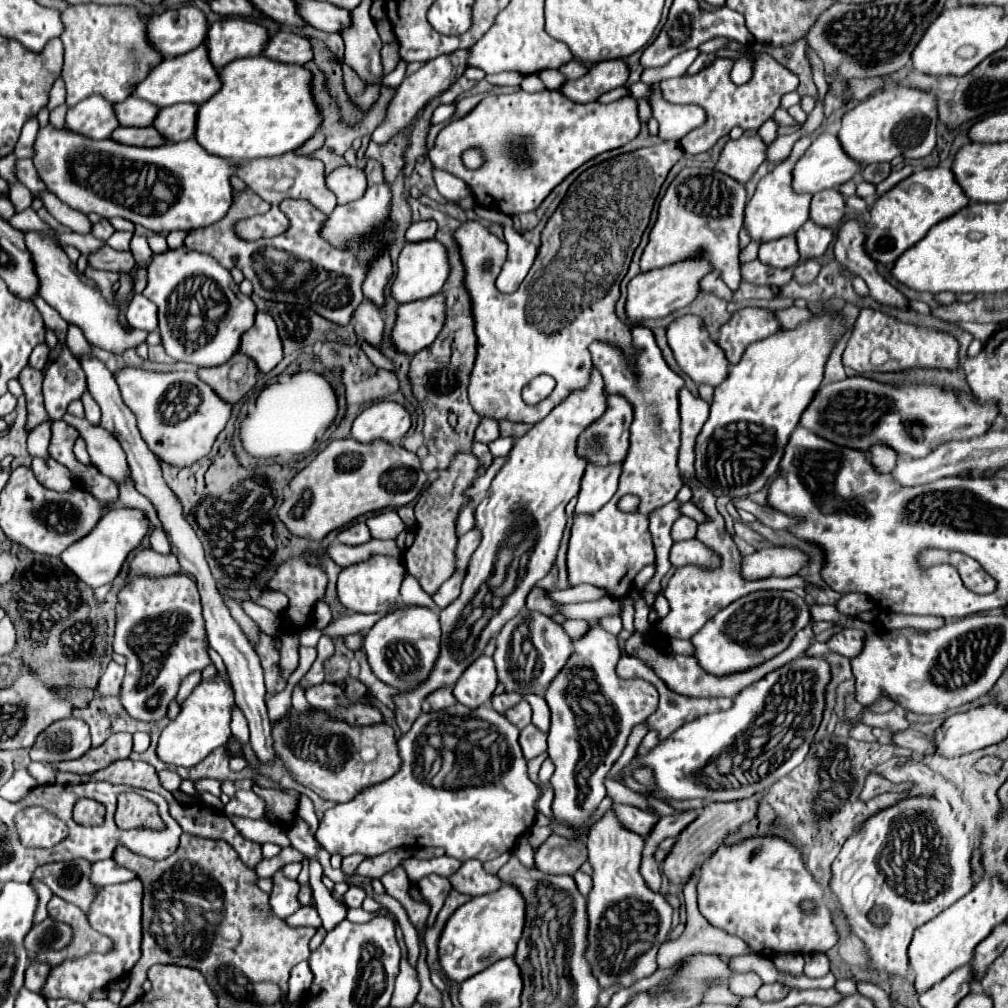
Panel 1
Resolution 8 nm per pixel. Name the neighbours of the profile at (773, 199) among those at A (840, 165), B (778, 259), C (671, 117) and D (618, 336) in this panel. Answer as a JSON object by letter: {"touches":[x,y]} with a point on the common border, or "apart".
{"A":{"touches":[792,170]},"B":{"touches":[777,238]},"C":"apart","D":"apart"}

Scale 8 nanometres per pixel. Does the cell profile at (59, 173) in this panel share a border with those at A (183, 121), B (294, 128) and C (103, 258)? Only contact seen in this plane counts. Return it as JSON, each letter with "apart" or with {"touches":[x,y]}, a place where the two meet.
{"A":{"touches":[180,140]},"B":{"touches":[213,154]},"C":"apart"}

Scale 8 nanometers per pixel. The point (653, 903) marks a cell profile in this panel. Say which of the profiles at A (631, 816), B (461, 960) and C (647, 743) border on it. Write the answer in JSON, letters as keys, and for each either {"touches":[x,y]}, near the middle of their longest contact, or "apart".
{"A":{"touches":[625,826]},"B":"apart","C":"apart"}

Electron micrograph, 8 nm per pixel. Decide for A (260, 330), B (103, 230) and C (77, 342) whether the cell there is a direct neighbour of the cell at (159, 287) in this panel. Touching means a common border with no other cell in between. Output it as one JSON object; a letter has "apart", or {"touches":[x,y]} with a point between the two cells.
{"A":{"touches":[244,332]},"B":"apart","C":"apart"}

